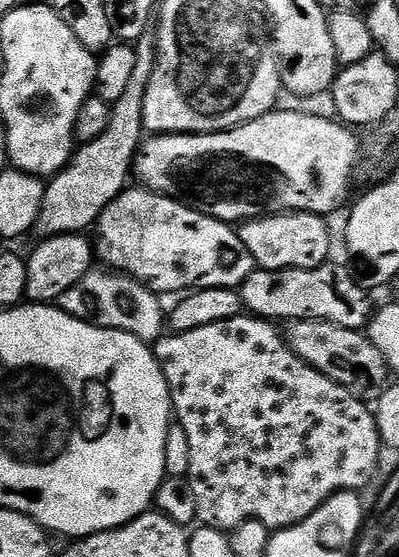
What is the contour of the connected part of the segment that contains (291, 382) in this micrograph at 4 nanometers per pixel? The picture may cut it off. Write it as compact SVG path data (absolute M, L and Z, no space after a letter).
M242 313L227 321L215 321L199 329L180 333L169 333L156 340L155 354L163 369L163 377L169 386L169 396L173 402L173 415L176 422L187 429L187 441L191 445L191 469L188 481L195 493L195 509L198 520L206 527L226 533L235 530L248 519L263 521L270 529L293 527L311 517L317 509L339 491L354 491L364 488L373 475L377 462L381 459L383 444L379 437L376 414L366 400L358 397L348 387L340 387L311 365L307 365L285 343L285 336L276 322L259 319L248 313Z

